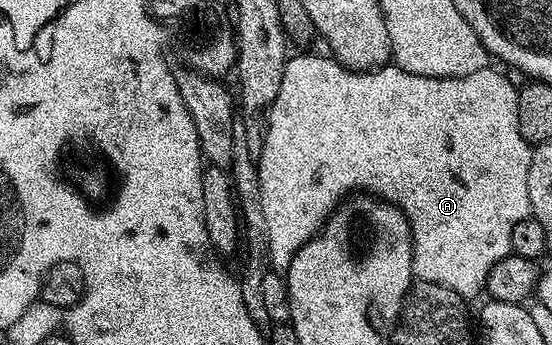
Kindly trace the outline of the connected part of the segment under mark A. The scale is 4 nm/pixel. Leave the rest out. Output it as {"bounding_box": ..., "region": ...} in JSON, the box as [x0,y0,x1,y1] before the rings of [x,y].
{"bounding_box":[257,56,533,298],"region":[[[295,56],[288,59],[283,67],[281,86],[277,90],[277,98],[273,98],[270,108],[265,113],[263,130],[263,147],[257,153],[257,165],[261,190],[261,209],[265,214],[268,230],[268,248],[270,267],[285,270],[293,258],[293,254],[309,238],[323,226],[323,221],[331,215],[340,203],[342,194],[355,194],[362,190],[388,204],[396,204],[405,215],[411,227],[411,249],[413,250],[413,270],[415,276],[425,284],[440,284],[453,290],[458,296],[471,298],[474,292],[482,293],[487,287],[489,270],[501,258],[512,255],[511,235],[517,222],[528,219],[531,214],[529,206],[529,162],[533,151],[532,145],[521,134],[517,118],[517,102],[519,94],[509,82],[509,78],[495,66],[485,70],[477,70],[477,74],[469,74],[465,78],[449,78],[438,80],[421,74],[409,74],[398,66],[384,66],[370,70],[356,70],[340,64],[334,56]]]}

